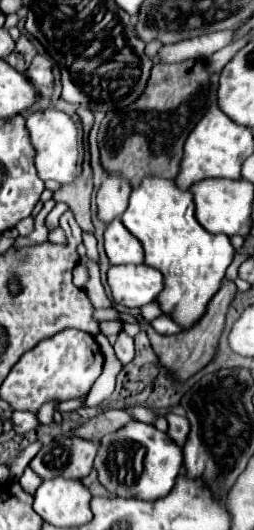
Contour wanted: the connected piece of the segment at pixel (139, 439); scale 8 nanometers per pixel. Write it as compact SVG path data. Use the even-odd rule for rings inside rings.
M131 421L125 423L115 433L107 433L101 443L95 457L95 469L99 483L117 497L135 497L143 501L155 501L165 497L175 477L179 475L183 465L183 453L179 445L175 445L165 433L155 429L149 423Z

